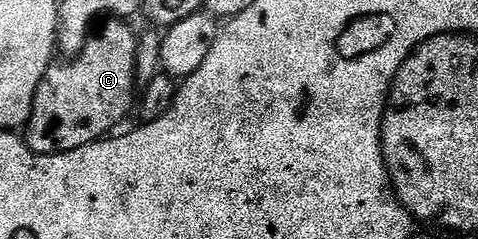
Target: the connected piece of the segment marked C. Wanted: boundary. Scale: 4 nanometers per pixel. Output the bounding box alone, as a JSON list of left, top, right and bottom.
[25,18,137,154]

